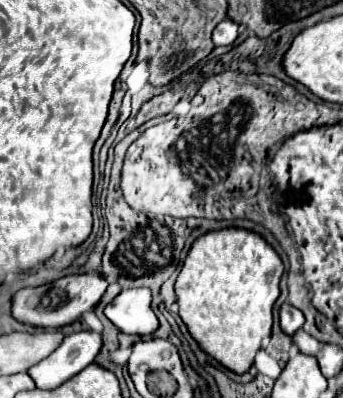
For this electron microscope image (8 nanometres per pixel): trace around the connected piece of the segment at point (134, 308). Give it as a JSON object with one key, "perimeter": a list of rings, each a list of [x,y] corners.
{"perimeter":[[[129,288],[121,290],[113,302],[105,306],[105,316],[125,334],[149,336],[157,330],[159,322],[151,310],[151,290],[149,288]]]}

